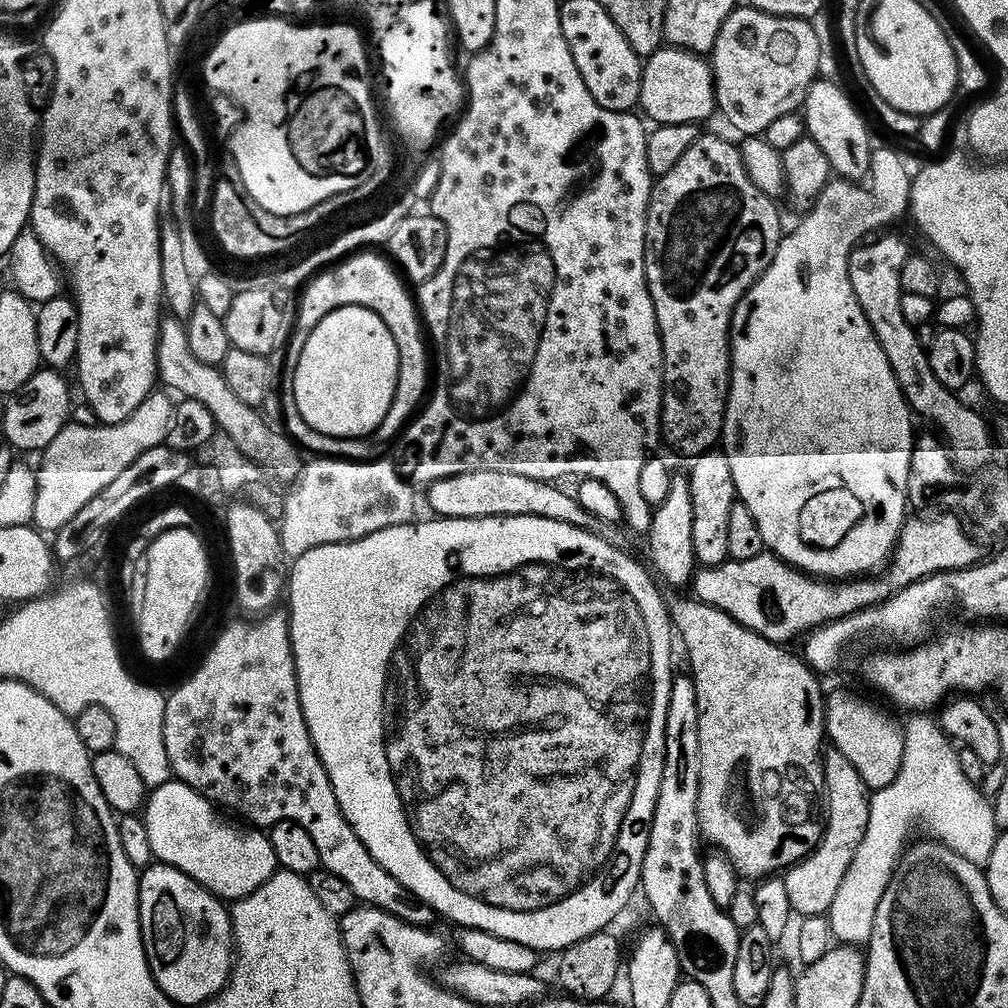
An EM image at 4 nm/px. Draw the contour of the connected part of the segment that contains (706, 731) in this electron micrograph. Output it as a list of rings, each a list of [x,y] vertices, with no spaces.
[[[680,596],[669,603],[668,614],[672,617],[673,629],[684,639],[684,648],[688,651],[690,675],[694,682],[694,690],[698,694],[698,750],[700,751],[700,773],[698,774],[698,802],[696,806],[696,822],[700,827],[700,835],[705,841],[712,843],[713,849],[719,850],[724,859],[732,865],[737,877],[756,876],[763,878],[787,870],[793,864],[803,860],[820,841],[821,821],[816,820],[812,807],[816,804],[816,791],[821,791],[824,783],[824,765],[822,763],[822,745],[826,740],[824,731],[825,689],[820,689],[817,673],[813,672],[799,655],[796,656],[782,644],[767,640],[762,634],[734,622],[730,614],[720,608],[710,606],[706,602]]]

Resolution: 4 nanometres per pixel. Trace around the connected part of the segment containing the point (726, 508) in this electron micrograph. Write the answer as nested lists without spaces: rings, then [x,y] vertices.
[[[723,450],[703,452],[701,456],[691,457],[690,464],[692,464],[692,469],[687,469],[686,475],[690,482],[690,502],[694,505],[693,537],[696,563],[706,568],[717,568],[728,559],[726,545],[728,523],[730,523],[730,506],[738,503],[736,487],[734,486],[734,474],[730,474],[730,462]]]

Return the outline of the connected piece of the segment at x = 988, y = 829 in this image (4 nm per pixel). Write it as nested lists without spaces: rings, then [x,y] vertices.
[[[912,714],[903,725],[904,749],[902,750],[902,766],[894,778],[885,788],[877,788],[871,793],[868,805],[870,806],[870,818],[864,827],[864,837],[850,862],[848,872],[842,878],[838,886],[838,894],[834,894],[834,902],[830,902],[828,911],[828,924],[832,928],[832,935],[840,944],[853,946],[867,945],[872,927],[874,926],[874,910],[878,910],[878,902],[888,885],[888,879],[892,877],[892,871],[896,868],[896,861],[900,859],[900,853],[909,843],[908,831],[921,820],[929,837],[948,845],[962,858],[970,862],[984,866],[987,865],[990,854],[994,850],[994,842],[998,835],[998,829],[994,822],[994,810],[992,800],[984,797],[977,785],[962,774],[962,766],[958,762],[957,749],[953,741],[945,734],[943,728],[928,714]]]

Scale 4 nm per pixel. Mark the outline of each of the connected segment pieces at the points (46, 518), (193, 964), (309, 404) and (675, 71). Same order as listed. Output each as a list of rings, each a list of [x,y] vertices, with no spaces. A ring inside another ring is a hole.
[[[153,392],[128,419],[116,424],[75,424],[69,422],[40,454],[36,468],[33,525],[43,532],[55,532],[74,518],[86,502],[92,500],[139,454],[167,441],[169,422],[174,407],[167,393]]]
[[[159,862],[139,873],[138,887],[140,937],[152,976],[173,1005],[203,1005],[224,989],[232,972],[232,917],[225,901],[182,870]]]
[[[342,306],[326,314],[326,318],[314,326],[310,338],[306,338],[306,346],[302,346],[302,358],[298,358],[298,370],[294,370],[298,414],[302,414],[311,428],[318,430],[324,438],[375,433],[392,401],[399,369],[400,355],[382,318],[362,306]]]
[[[662,46],[657,52],[652,53],[643,61],[642,90],[640,91],[639,107],[644,108],[643,115],[653,125],[662,124],[694,124],[699,125],[700,120],[707,118],[711,112],[717,111],[716,83],[712,77],[712,65],[703,55],[689,52],[687,48],[675,46]]]

